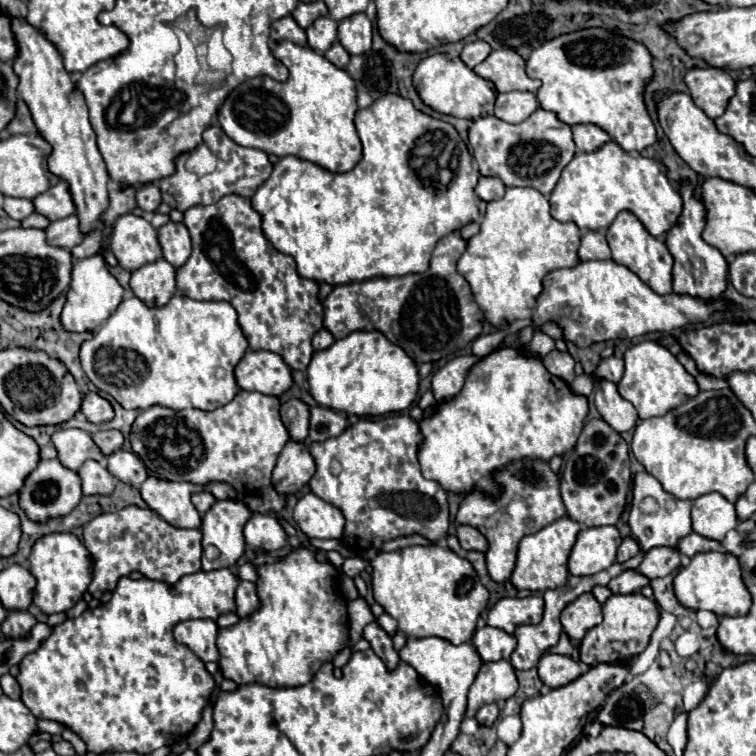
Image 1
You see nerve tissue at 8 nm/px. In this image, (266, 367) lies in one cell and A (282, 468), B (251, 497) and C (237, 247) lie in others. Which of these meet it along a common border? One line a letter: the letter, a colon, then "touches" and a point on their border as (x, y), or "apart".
A: apart
B: touches (259, 392)
C: touches (273, 353)

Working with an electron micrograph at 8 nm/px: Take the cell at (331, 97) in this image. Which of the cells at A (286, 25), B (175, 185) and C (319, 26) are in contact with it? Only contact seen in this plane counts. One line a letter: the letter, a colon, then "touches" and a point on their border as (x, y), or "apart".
A: touches (290, 41)
B: touches (238, 143)
C: touches (314, 49)

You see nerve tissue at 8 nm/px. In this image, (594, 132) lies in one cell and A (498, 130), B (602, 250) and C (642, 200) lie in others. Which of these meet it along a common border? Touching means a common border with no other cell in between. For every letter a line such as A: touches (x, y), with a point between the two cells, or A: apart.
A: touches (573, 139)
B: apart
C: touches (595, 150)

